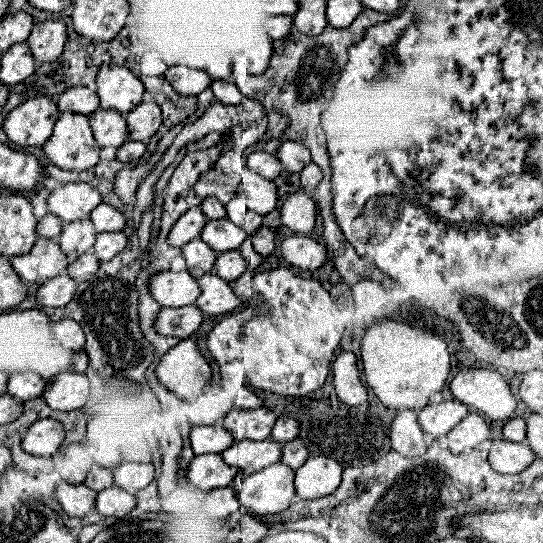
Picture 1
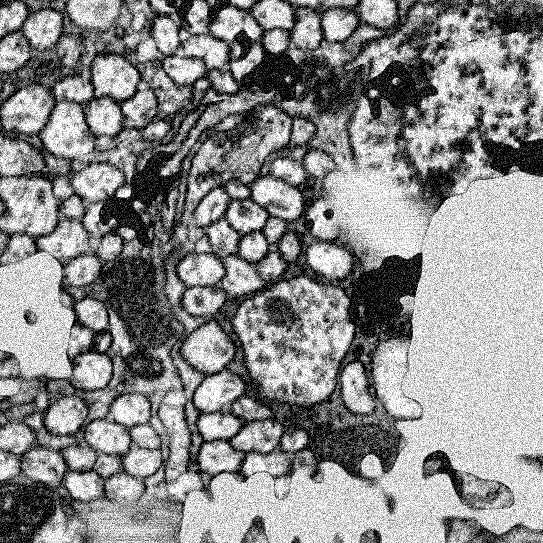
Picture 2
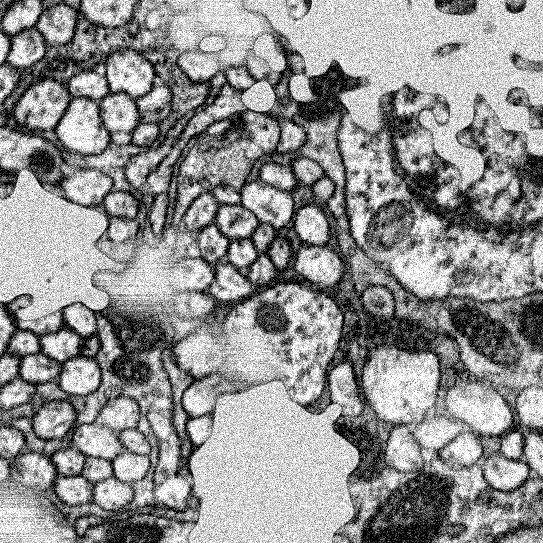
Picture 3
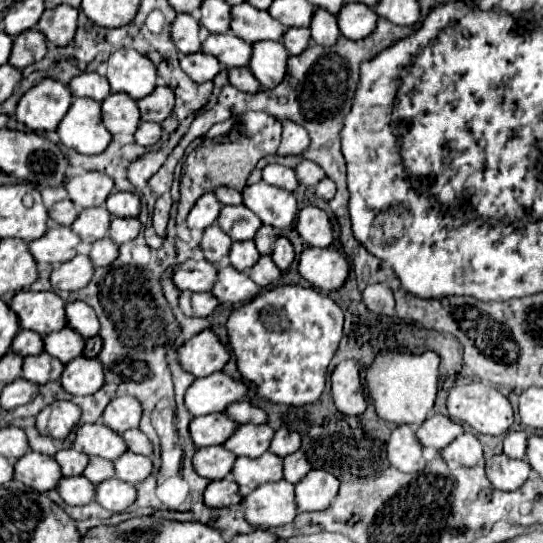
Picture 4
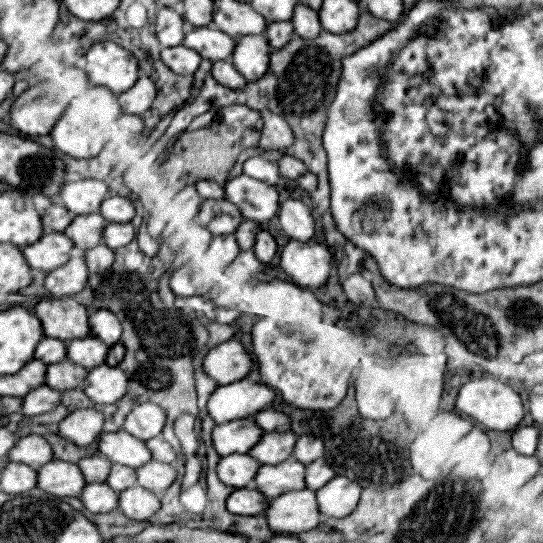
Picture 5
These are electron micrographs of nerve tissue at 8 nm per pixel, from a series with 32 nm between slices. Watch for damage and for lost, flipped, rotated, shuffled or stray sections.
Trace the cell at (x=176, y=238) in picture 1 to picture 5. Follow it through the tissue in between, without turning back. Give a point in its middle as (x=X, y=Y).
(x=185, y=207)

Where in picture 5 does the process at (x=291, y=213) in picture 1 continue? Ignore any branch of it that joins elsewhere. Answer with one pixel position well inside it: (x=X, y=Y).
(x=297, y=220)

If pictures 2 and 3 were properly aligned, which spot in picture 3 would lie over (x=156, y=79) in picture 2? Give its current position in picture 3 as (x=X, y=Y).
(x=170, y=75)

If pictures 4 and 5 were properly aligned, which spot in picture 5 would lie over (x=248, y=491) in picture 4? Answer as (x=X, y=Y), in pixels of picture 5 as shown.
(x=268, y=499)

